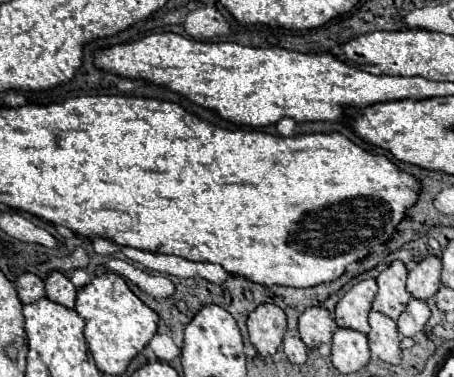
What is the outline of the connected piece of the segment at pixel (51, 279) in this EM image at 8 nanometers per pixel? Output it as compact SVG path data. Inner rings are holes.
M52 272L46 278L46 298L50 298L56 304L62 304L66 308L74 308L76 286L62 272Z

